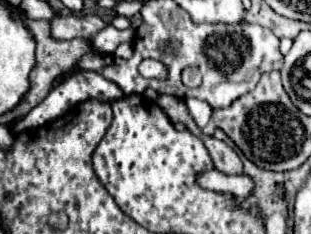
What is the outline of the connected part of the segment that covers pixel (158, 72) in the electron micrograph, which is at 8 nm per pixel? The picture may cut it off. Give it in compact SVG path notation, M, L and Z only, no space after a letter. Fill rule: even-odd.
M145 59L139 65L139 73L145 78L165 79L168 77L168 70L162 63L153 59Z

